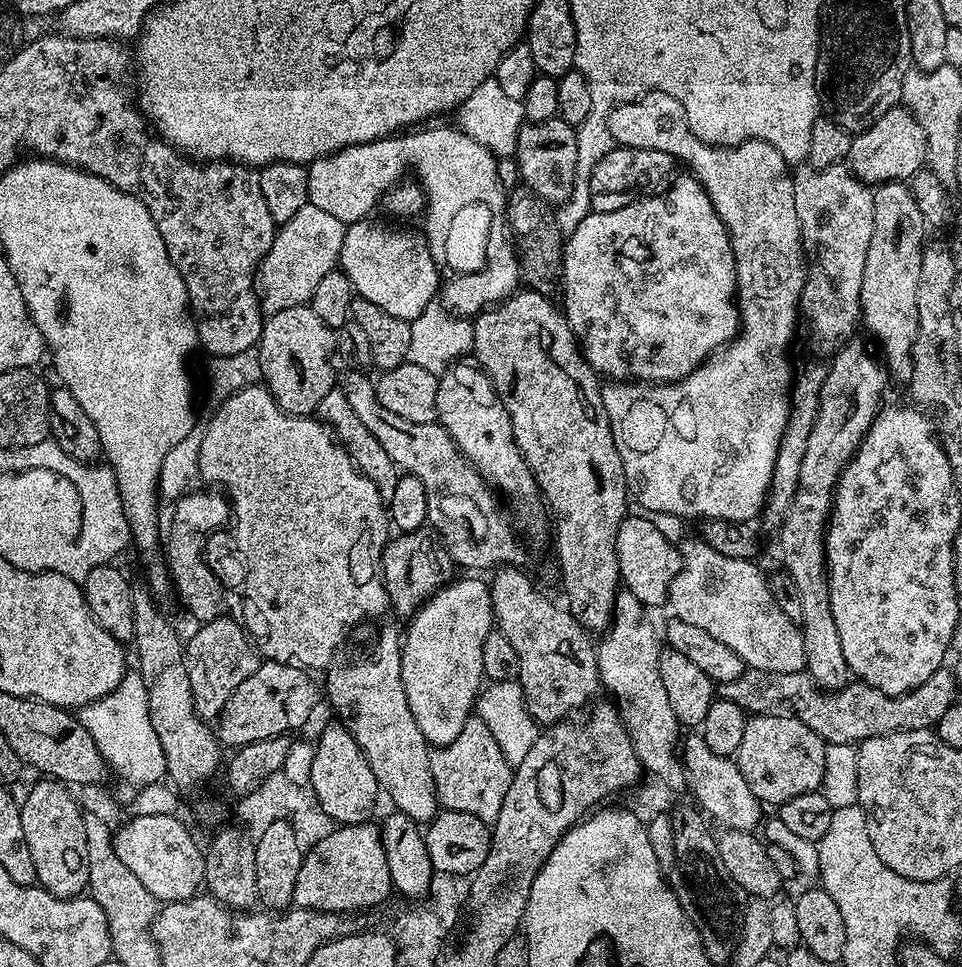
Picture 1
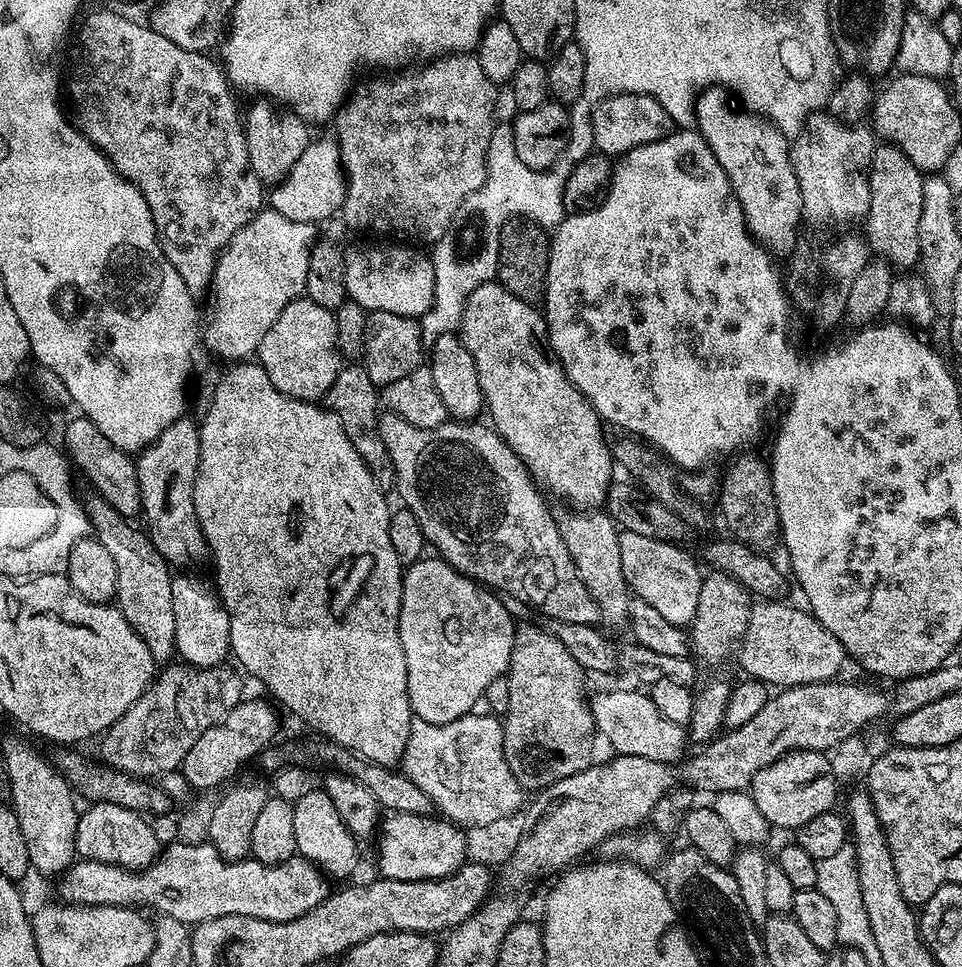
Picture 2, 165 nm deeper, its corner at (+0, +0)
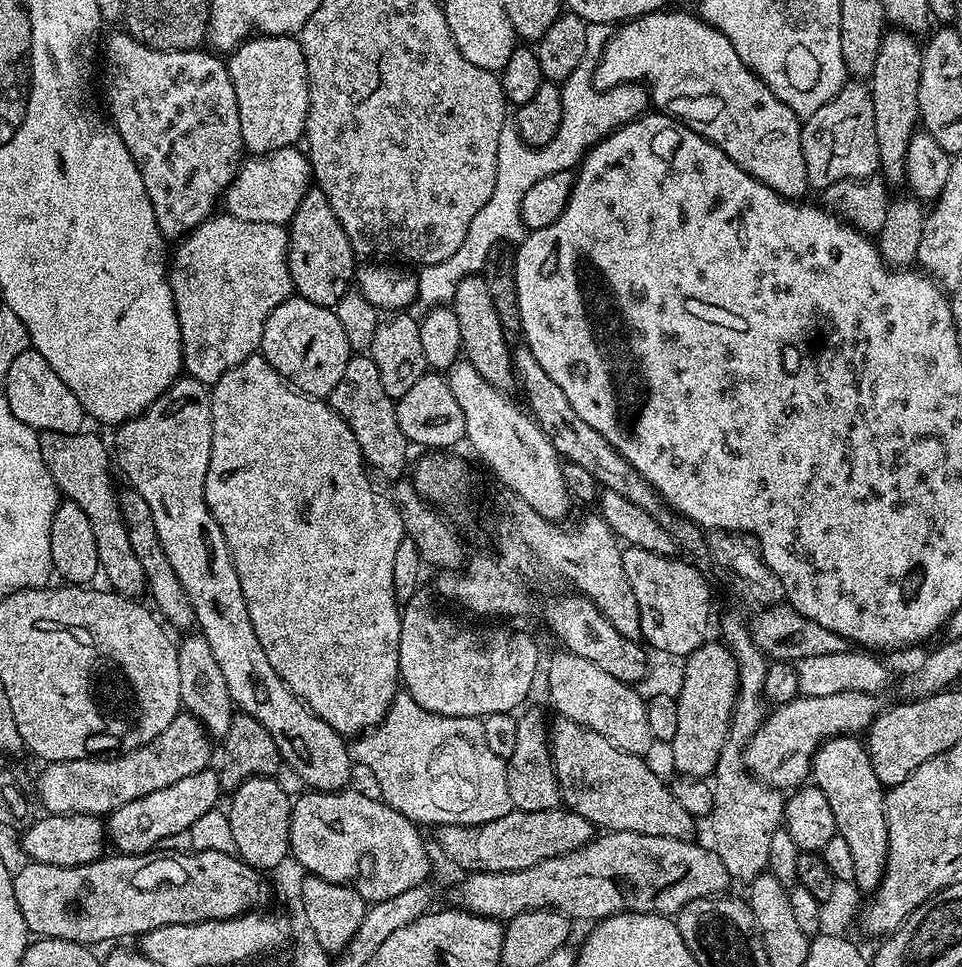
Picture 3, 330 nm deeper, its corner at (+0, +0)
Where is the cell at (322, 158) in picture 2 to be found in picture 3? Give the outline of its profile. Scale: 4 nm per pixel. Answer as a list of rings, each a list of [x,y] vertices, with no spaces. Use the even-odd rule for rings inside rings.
[[[293,146],[267,154],[256,154],[248,159],[241,163],[236,177],[224,191],[223,211],[234,218],[242,218],[242,222],[287,225],[313,183],[312,166],[308,163],[307,155],[299,147]]]

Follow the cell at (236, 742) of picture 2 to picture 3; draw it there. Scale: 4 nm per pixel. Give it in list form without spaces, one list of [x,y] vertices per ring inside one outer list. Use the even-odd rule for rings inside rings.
[[[205,770],[198,774],[190,774],[190,778],[181,778],[174,786],[166,786],[162,790],[154,790],[154,794],[146,794],[146,798],[138,798],[134,802],[126,802],[118,810],[110,813],[106,820],[106,836],[117,853],[126,856],[143,856],[151,853],[162,838],[178,831],[186,831],[201,818],[202,814],[215,809],[220,804],[222,789],[220,777],[215,771]]]

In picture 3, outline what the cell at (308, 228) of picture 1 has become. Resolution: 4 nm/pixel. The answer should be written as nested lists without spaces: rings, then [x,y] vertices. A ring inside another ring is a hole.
[[[213,214],[208,219],[203,220],[198,227],[189,232],[175,245],[176,253],[171,253],[168,265],[168,281],[170,290],[174,294],[174,306],[178,314],[178,326],[180,327],[181,352],[184,363],[183,371],[192,376],[198,382],[206,385],[214,385],[226,370],[238,366],[246,358],[257,355],[260,343],[262,342],[262,330],[266,326],[266,318],[270,318],[273,312],[283,300],[293,295],[294,289],[290,270],[288,269],[288,230],[283,224],[271,224],[270,222],[242,222],[242,218],[234,218],[227,214]]]

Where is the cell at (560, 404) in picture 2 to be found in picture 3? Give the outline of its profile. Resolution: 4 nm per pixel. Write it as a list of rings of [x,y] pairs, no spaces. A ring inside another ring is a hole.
[[[483,275],[467,276],[458,282],[458,290],[454,290],[454,298],[450,305],[454,310],[454,318],[458,318],[458,330],[462,330],[463,355],[496,388],[511,389],[518,377],[512,366],[513,349],[508,348],[506,330],[498,318],[498,310],[494,310],[492,295]]]

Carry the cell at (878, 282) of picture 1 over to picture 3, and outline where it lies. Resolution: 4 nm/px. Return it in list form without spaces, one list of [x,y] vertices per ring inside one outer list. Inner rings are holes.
[[[903,30],[885,31],[882,46],[878,46],[878,58],[870,77],[874,102],[874,130],[880,159],[879,175],[889,185],[904,180],[906,146],[910,146],[912,133],[917,131],[920,119],[918,106],[918,82],[922,78],[922,44],[913,33]]]

